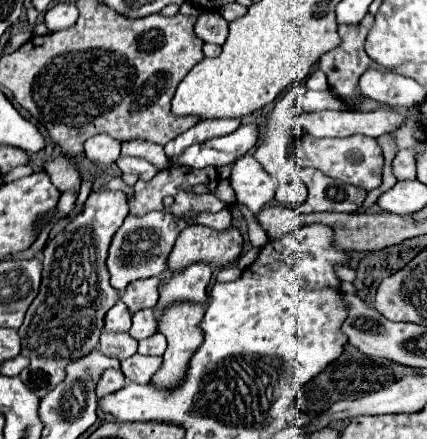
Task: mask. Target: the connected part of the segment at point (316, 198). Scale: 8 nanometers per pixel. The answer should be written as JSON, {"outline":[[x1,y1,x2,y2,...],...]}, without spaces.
{"outline":[[300,168,298,176,308,186,308,198,298,212,356,212,364,198,366,190,334,180,314,168]]}

